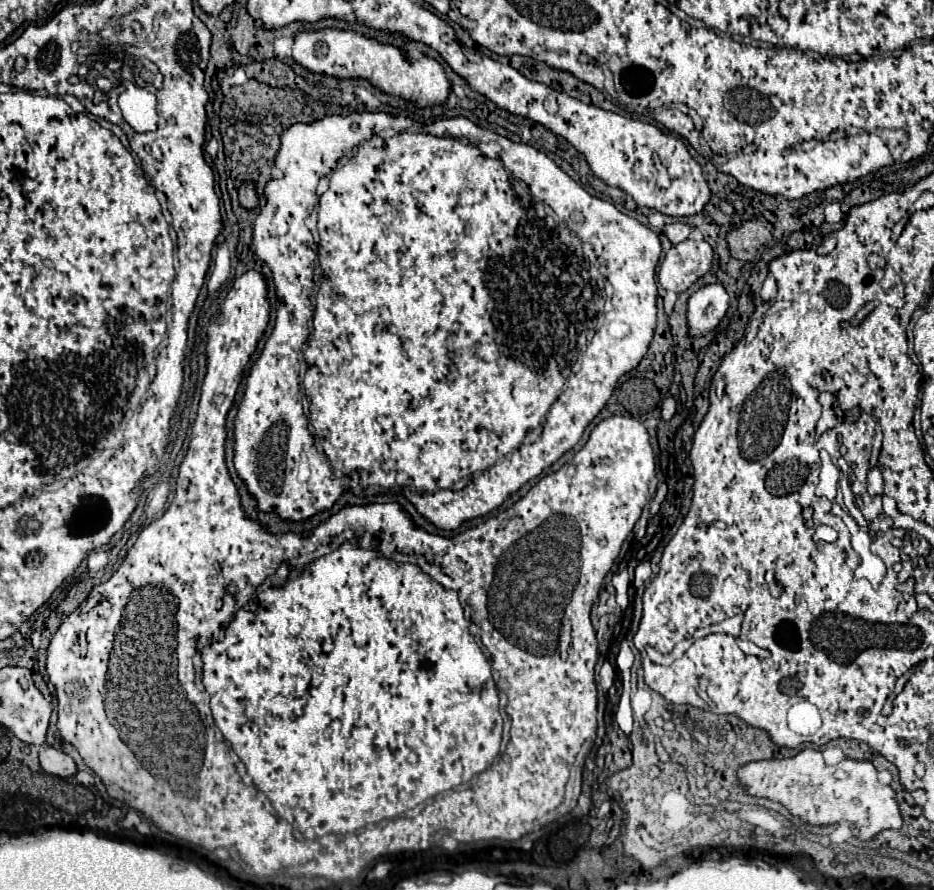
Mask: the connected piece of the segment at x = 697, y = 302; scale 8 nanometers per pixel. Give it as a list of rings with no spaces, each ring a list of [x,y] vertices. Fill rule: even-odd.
[[[721,282],[699,288],[687,304],[687,320],[691,336],[701,336],[713,330],[729,308],[729,296]]]

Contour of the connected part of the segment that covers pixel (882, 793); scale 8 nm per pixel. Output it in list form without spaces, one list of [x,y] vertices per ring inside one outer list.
[[[807,748],[793,758],[745,764],[739,768],[739,782],[747,786],[749,794],[777,800],[793,816],[799,816],[813,826],[853,822],[857,824],[861,840],[869,840],[885,828],[899,828],[903,824],[895,792],[891,786],[877,782],[877,770],[867,760],[857,762],[845,758],[837,766],[827,766],[819,750]]]

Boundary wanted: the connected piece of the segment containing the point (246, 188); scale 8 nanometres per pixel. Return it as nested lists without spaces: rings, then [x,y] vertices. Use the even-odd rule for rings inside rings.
[[[247,182],[239,188],[239,202],[245,208],[255,208],[257,206],[257,194],[255,194],[255,186],[253,182]]]

